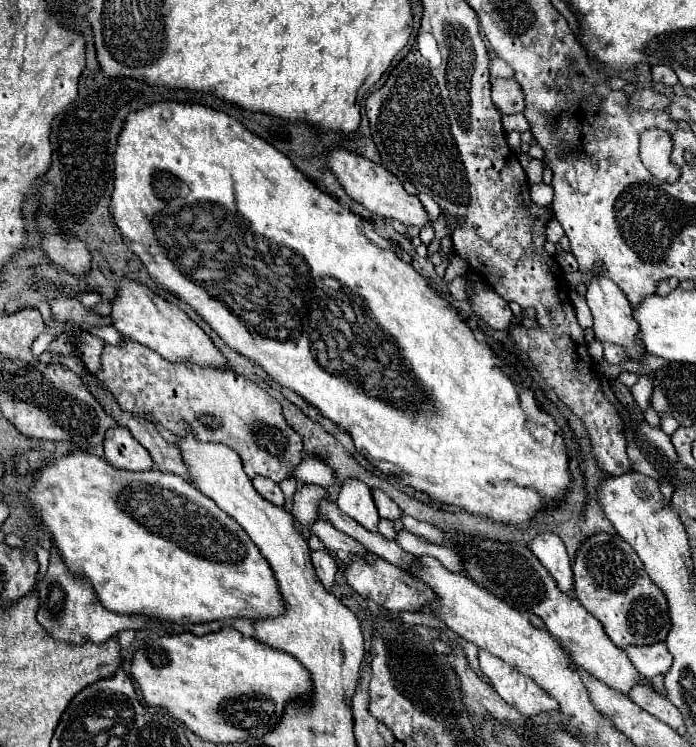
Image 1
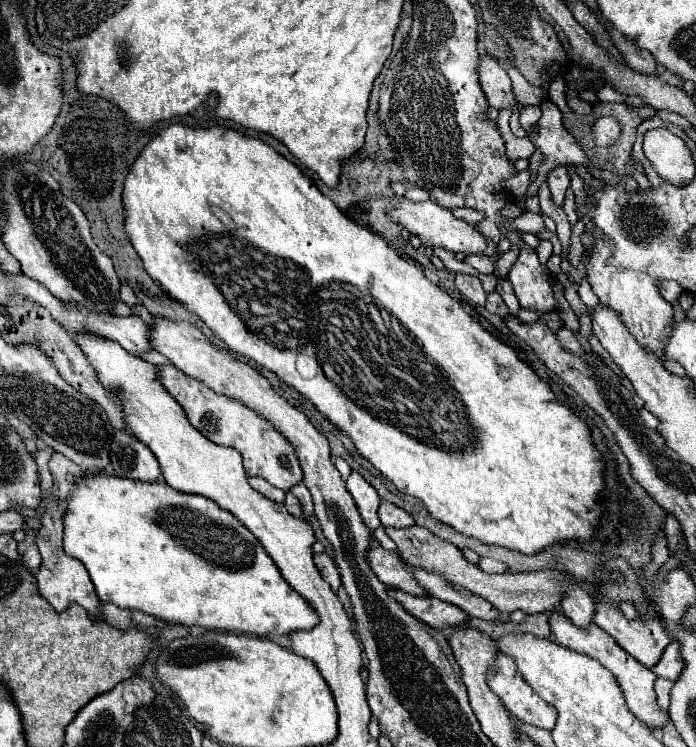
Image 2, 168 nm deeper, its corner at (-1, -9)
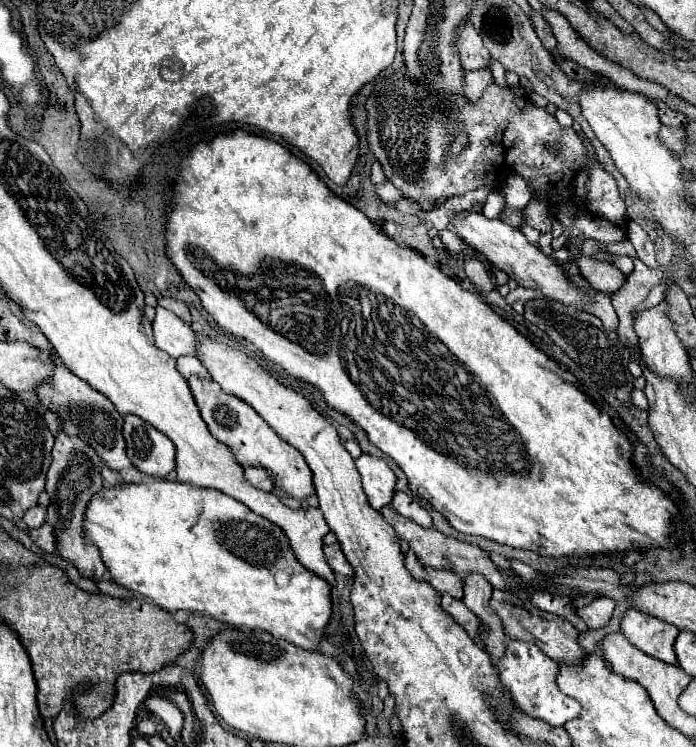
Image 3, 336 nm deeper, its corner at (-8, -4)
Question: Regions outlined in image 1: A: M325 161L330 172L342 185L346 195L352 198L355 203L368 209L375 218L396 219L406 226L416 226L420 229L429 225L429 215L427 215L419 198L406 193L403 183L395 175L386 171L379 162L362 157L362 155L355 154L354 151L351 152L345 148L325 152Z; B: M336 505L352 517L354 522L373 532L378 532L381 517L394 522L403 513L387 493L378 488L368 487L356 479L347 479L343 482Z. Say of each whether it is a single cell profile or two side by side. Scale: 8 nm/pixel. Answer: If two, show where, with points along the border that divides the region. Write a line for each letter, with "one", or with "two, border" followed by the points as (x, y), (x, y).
A: one
B: two, border (371, 488), (372, 500), (380, 517)

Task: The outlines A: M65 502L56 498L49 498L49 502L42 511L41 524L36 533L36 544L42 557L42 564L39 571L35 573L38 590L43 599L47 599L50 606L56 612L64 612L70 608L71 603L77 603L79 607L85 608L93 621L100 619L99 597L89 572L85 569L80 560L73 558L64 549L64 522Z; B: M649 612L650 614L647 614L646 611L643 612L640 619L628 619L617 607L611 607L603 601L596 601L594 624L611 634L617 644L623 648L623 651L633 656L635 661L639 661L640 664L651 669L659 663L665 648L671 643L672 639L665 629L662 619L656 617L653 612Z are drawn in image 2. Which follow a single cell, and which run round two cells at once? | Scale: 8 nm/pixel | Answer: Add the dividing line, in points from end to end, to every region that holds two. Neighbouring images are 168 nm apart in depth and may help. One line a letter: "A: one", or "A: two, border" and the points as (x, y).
A: one
B: one

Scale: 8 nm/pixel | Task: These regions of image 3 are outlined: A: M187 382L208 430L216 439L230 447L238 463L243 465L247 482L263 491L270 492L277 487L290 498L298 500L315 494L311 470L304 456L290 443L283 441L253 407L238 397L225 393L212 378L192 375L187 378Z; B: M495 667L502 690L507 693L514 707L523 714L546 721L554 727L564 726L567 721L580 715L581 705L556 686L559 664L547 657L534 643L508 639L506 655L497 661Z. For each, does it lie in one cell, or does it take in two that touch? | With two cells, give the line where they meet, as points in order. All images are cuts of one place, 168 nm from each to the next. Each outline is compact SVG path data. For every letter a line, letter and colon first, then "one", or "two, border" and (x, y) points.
A: two, border (243, 467), (246, 465), (262, 467), (275, 486)
B: one

